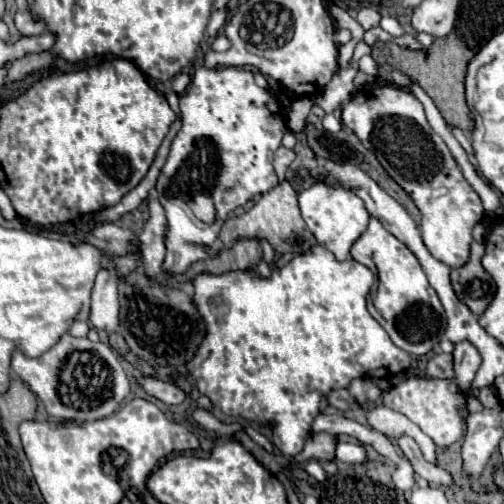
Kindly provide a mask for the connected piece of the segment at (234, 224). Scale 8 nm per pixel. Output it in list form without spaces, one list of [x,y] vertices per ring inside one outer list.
[[[282,182],[276,188],[268,190],[266,194],[262,194],[262,198],[242,216],[232,216],[224,222],[222,230],[220,230],[220,240],[224,244],[224,248],[232,248],[236,240],[242,238],[256,238],[256,240],[268,240],[270,246],[278,252],[278,254],[286,254],[286,252],[306,252],[316,244],[316,238],[312,236],[312,232],[308,232],[302,216],[300,216],[300,208],[298,208],[298,200],[296,200],[296,192],[292,188],[292,184]]]

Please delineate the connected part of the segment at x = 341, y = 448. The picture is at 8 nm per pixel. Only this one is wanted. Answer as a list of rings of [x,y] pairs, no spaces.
[[[338,442],[336,446],[336,458],[340,462],[346,462],[346,464],[356,464],[356,462],[366,462],[366,450],[362,444],[344,444],[344,442]]]

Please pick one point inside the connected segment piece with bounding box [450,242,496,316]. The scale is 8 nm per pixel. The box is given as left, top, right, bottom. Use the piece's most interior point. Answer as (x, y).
(473, 285)

